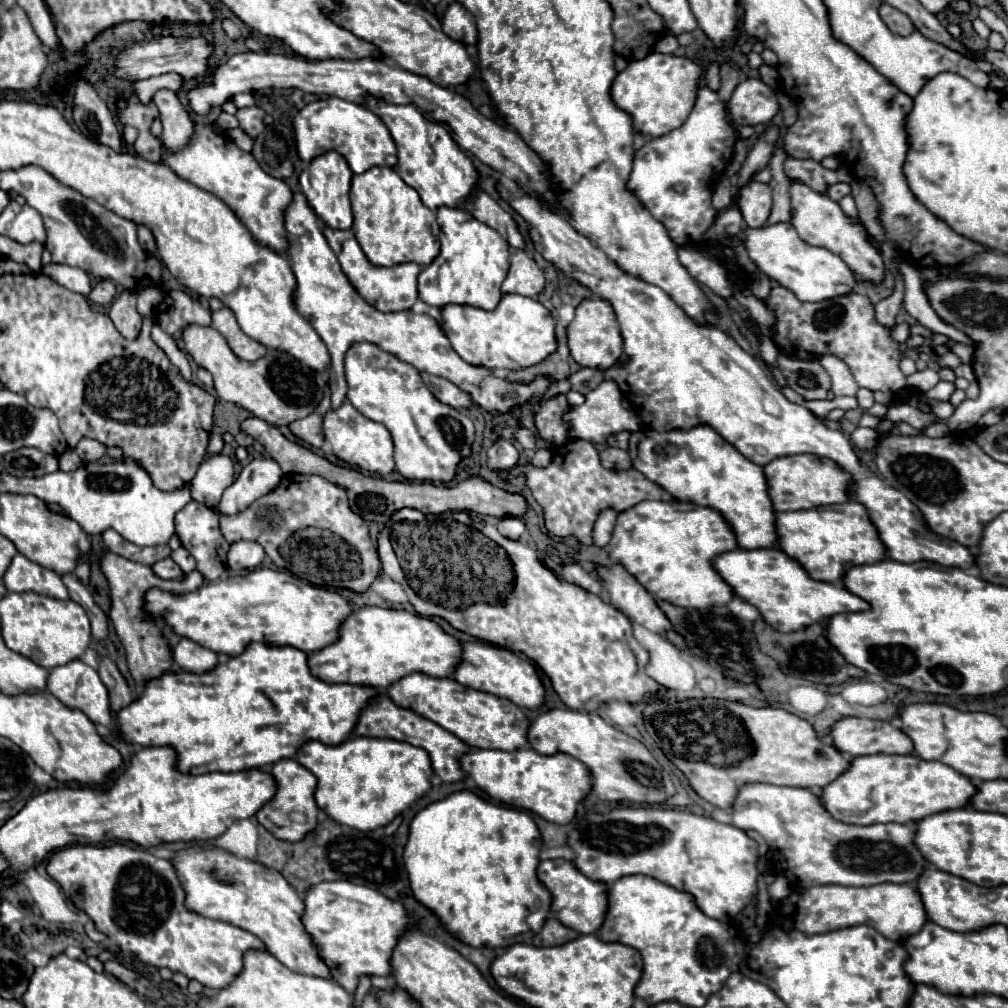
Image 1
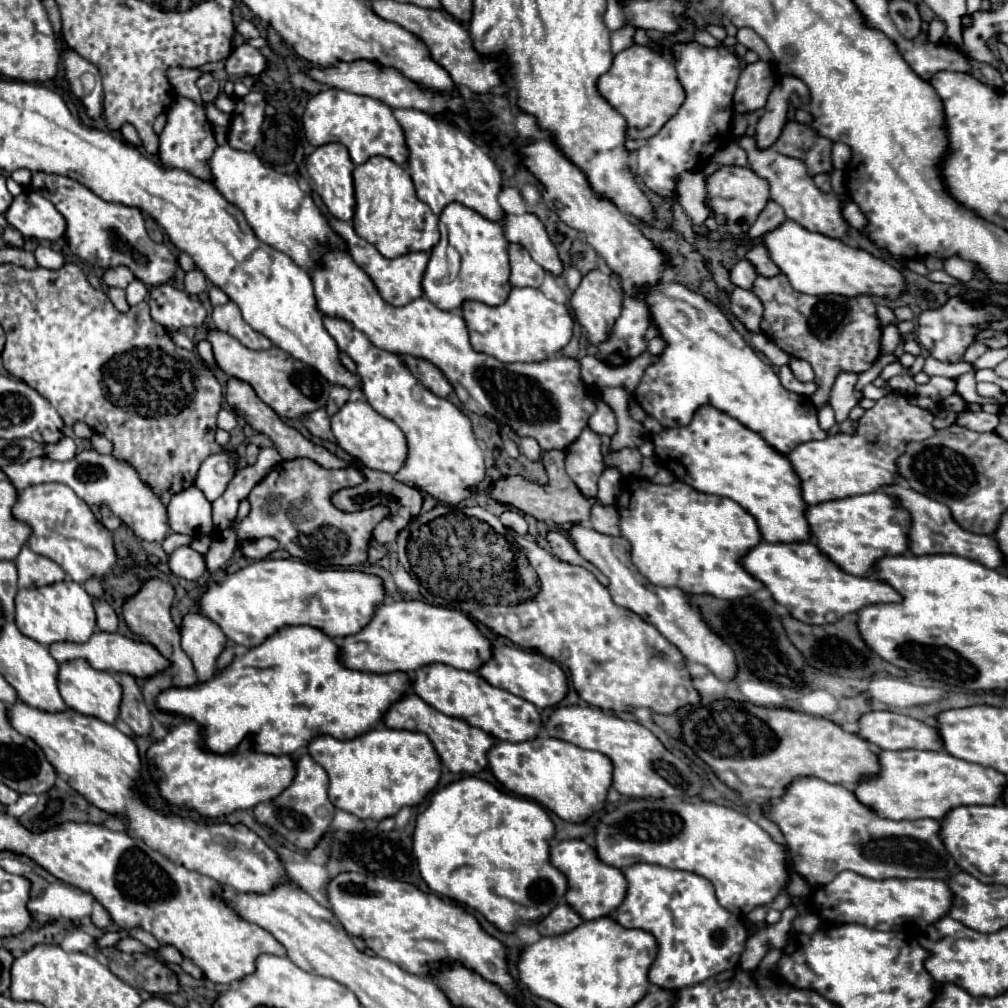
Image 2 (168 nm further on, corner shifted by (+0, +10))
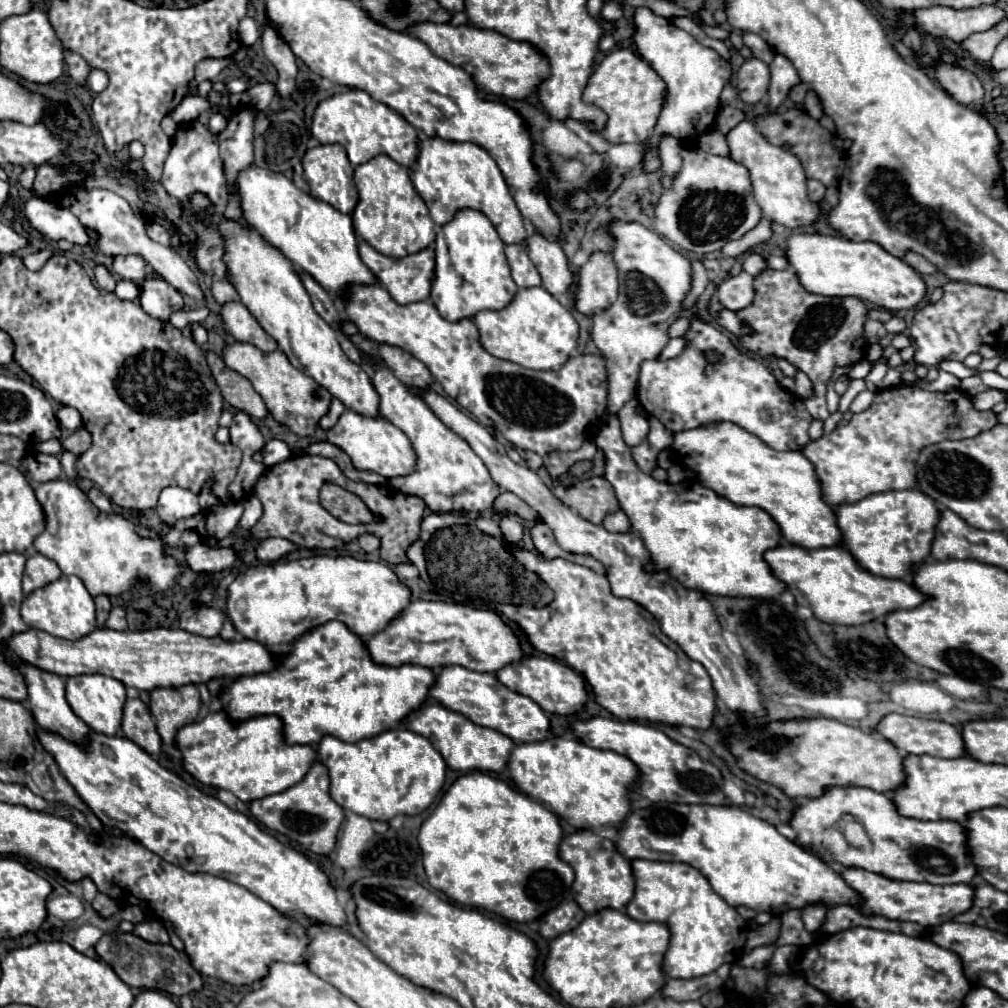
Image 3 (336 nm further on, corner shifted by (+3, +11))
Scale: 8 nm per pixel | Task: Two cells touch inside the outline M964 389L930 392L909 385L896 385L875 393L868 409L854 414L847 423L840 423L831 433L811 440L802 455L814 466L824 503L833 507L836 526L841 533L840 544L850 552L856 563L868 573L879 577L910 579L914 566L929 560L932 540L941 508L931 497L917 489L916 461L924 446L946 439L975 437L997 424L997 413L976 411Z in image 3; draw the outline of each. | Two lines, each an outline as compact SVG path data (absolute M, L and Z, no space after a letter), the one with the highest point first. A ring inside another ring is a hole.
M901 383L878 391L868 409L854 414L847 423L840 423L831 433L811 440L801 453L814 466L824 503L837 507L844 503L856 503L873 493L917 488L916 461L924 446L946 439L975 437L978 433L995 427L997 413L992 410L976 411L971 405L970 395L964 395L963 391L964 389L953 389L935 393Z
M917 488L885 491L873 493L856 501L856 503L844 503L833 507L836 526L841 533L840 544L850 552L856 563L868 573L879 577L894 579L910 579L909 574L914 566L929 560L932 540L936 524L940 517L941 508L931 497L924 495Z

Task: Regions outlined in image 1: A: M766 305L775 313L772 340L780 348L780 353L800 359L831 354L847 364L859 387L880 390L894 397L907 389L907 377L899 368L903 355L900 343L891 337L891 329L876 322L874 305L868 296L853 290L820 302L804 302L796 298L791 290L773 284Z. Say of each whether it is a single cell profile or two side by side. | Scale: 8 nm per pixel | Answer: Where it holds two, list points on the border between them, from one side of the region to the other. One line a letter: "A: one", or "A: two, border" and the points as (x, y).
A: one

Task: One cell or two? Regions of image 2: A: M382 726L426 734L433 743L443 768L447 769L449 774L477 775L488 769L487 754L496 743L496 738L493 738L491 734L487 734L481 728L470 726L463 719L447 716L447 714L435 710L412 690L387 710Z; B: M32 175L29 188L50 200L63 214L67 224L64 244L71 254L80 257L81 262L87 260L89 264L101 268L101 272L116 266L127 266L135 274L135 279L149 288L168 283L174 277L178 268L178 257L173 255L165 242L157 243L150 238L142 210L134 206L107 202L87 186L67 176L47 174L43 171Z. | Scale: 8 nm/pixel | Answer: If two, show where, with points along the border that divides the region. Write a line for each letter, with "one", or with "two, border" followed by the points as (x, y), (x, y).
A: one
B: one

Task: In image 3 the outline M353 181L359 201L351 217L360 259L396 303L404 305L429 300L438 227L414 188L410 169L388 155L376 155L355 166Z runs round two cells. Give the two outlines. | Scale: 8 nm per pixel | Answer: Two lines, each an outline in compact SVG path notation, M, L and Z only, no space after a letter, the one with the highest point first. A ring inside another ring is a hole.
M376 155L355 166L353 181L359 201L351 217L358 239L369 243L378 253L393 258L407 257L434 245L438 227L414 188L409 168L396 163L388 155Z
M362 239L357 240L358 252L364 265L372 271L377 283L383 285L392 299L401 305L427 301L430 298L431 280L435 267L435 246L431 245L407 257L393 258L378 253L376 249Z

